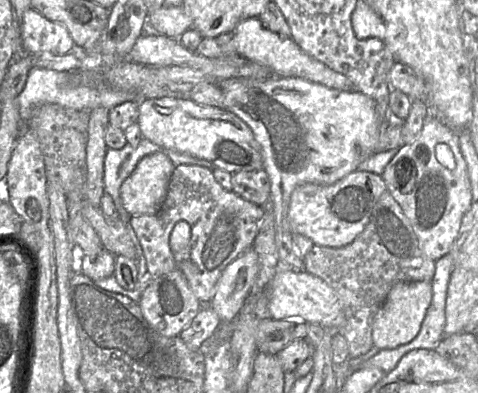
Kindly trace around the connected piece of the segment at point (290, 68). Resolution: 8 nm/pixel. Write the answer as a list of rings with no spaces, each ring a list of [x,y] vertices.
[[[258,17],[241,20],[233,30],[232,35],[238,55],[270,68],[276,76],[297,77],[343,91],[354,89],[353,82],[349,78],[310,57],[300,49],[292,37],[264,28]]]

